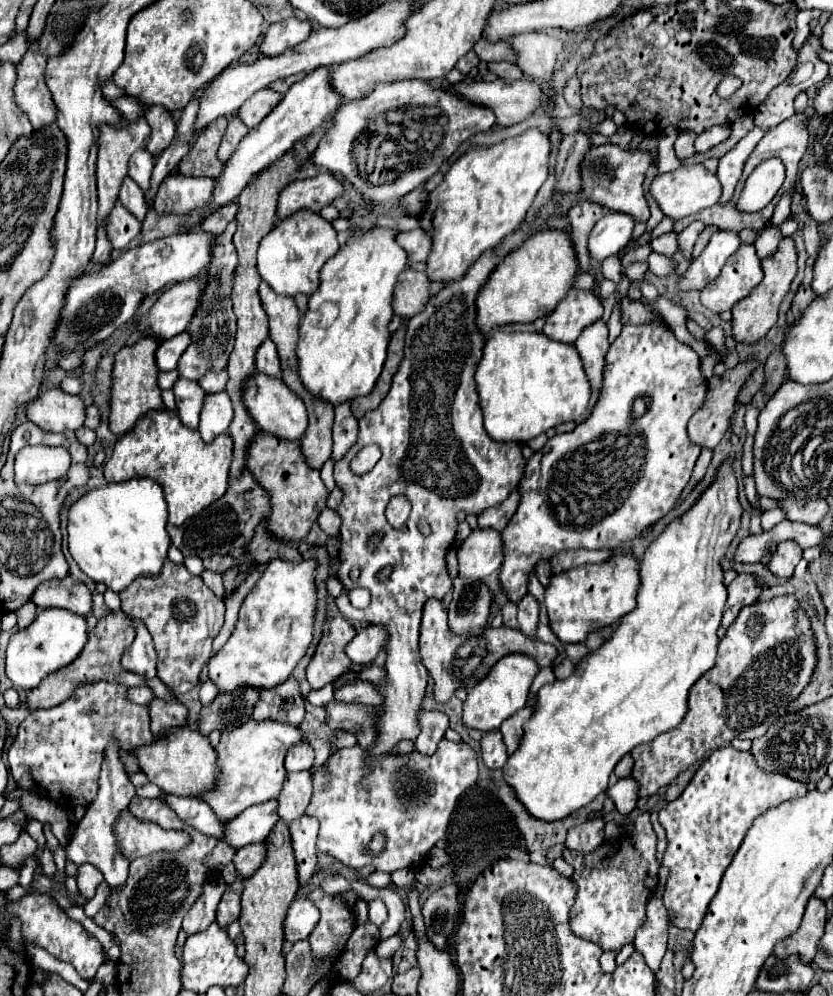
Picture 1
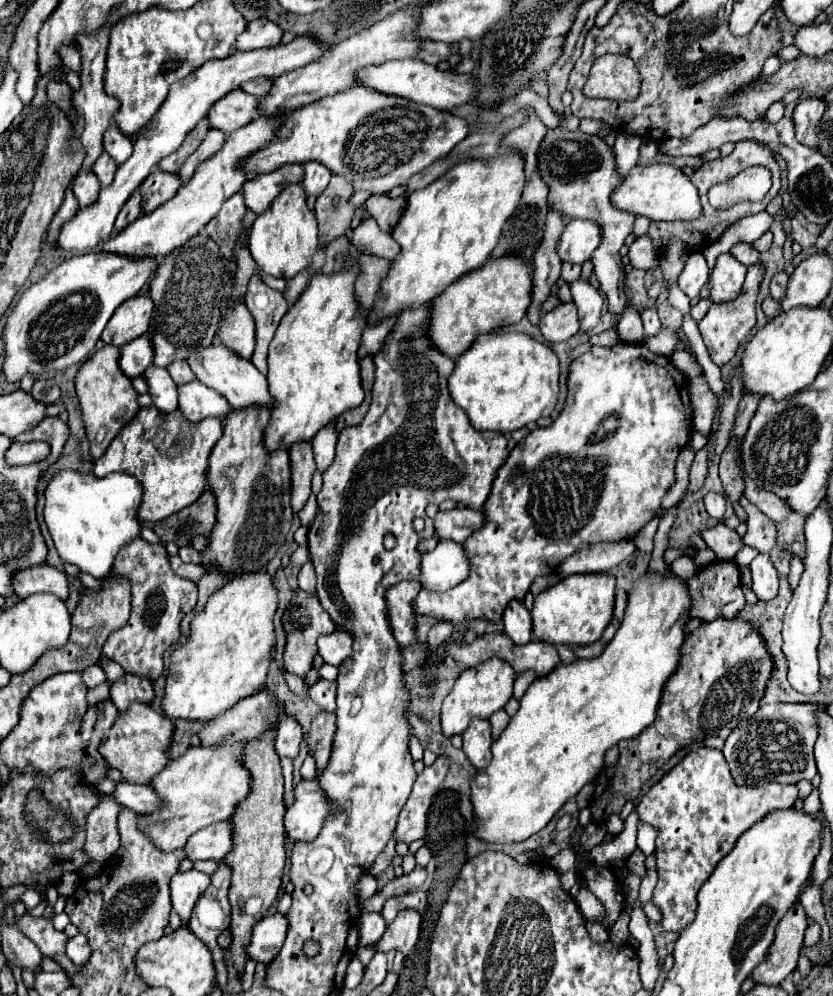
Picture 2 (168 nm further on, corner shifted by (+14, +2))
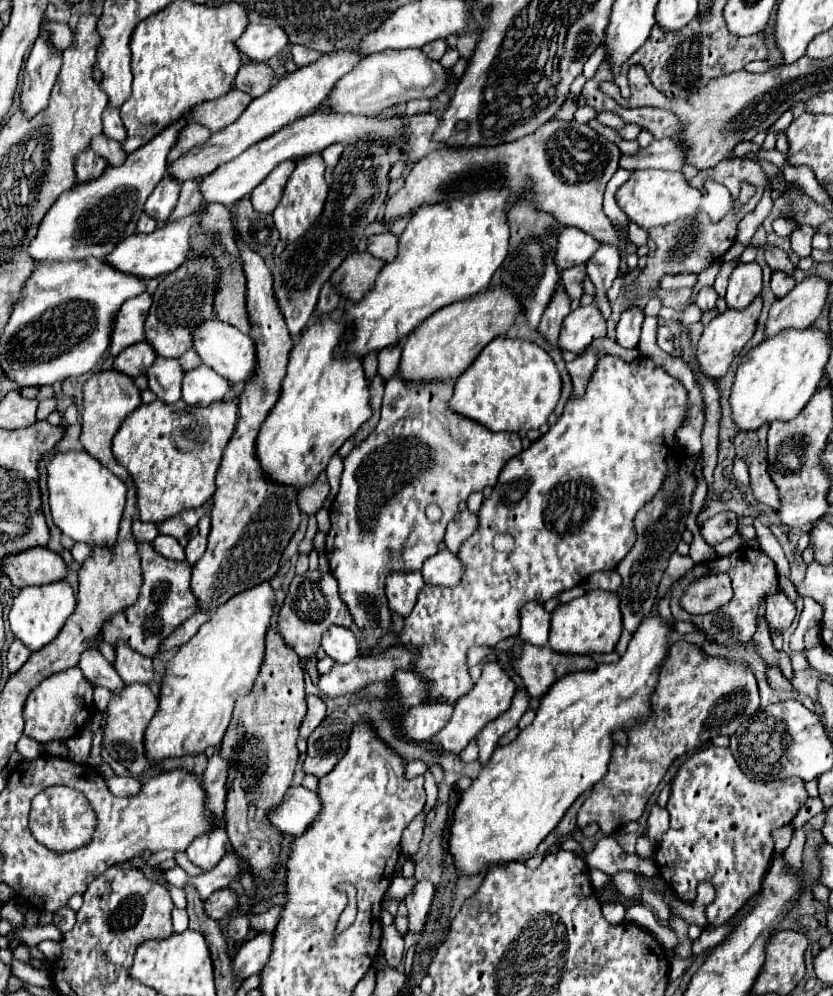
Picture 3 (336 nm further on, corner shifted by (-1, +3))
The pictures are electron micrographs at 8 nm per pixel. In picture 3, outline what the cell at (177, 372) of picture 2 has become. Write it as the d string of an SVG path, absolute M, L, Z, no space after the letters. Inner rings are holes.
M193 348L187 350L187 352L183 352L183 354L179 356L179 364L181 364L183 370L191 370L191 368L195 368L199 362L201 362L201 360L199 360L199 356L197 356L197 352L195 352Z

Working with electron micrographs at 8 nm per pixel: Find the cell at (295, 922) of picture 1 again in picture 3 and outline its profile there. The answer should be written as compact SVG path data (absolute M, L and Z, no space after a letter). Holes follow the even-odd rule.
M271 934L253 936L245 944L241 944L237 954L233 956L233 974L239 976L241 980L259 974L259 970L267 962L269 952L271 952Z

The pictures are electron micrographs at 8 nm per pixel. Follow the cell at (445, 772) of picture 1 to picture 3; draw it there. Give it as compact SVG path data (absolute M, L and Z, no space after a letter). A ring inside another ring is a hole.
M291 786L283 800L269 810L271 826L283 834L301 836L311 824L311 818L319 814L319 796L303 786Z

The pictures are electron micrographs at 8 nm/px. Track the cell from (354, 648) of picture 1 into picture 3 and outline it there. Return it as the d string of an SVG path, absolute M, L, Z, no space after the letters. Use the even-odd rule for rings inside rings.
M333 626L323 632L321 646L335 662L351 662L357 656L357 640L349 628Z

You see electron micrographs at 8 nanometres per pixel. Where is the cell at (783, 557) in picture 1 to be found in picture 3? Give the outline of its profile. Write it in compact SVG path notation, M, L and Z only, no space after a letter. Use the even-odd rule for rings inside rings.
M779 590L771 600L765 604L765 624L769 626L771 634L783 634L795 618L795 604Z

